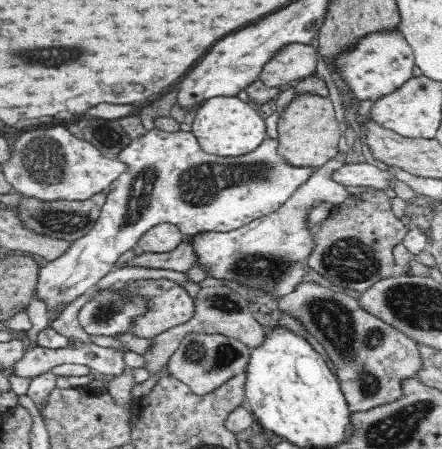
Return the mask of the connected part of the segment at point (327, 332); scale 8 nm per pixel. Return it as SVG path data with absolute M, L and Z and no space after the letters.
M316 282L300 283L294 292L280 298L278 310L288 312L292 318L300 320L302 326L324 346L330 361L334 363L335 375L338 377L351 412L364 412L398 400L403 393L403 382L406 379L417 378L417 372L424 366L418 342L372 315L371 312L364 311L360 300L344 292L333 292Z

